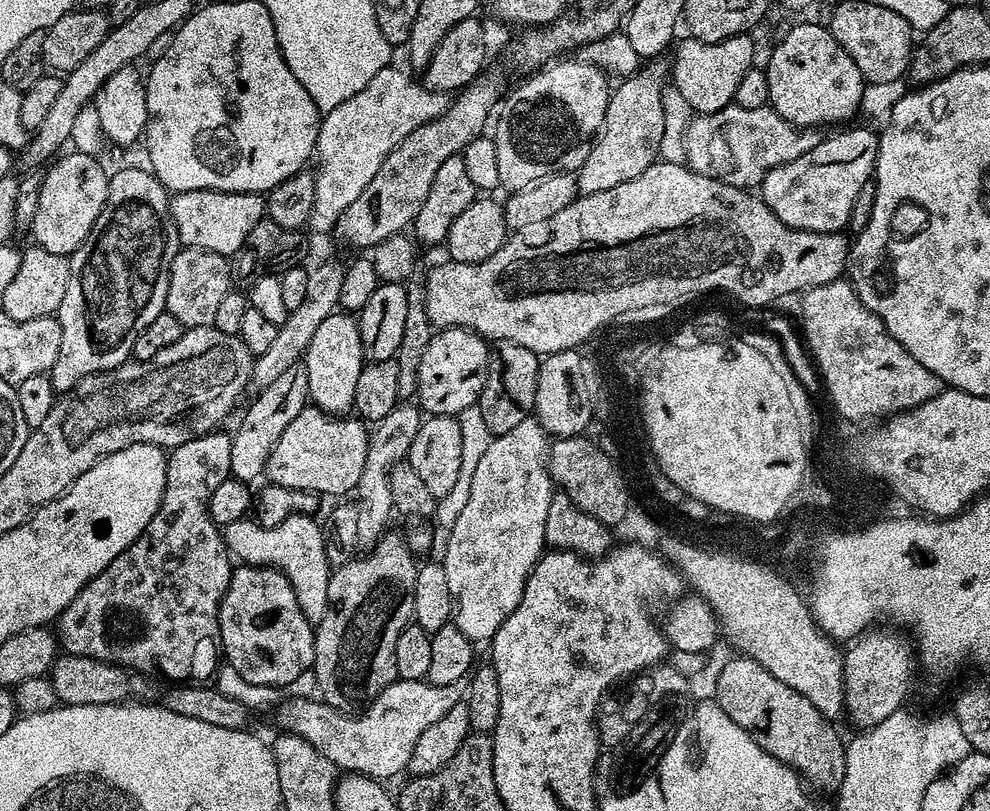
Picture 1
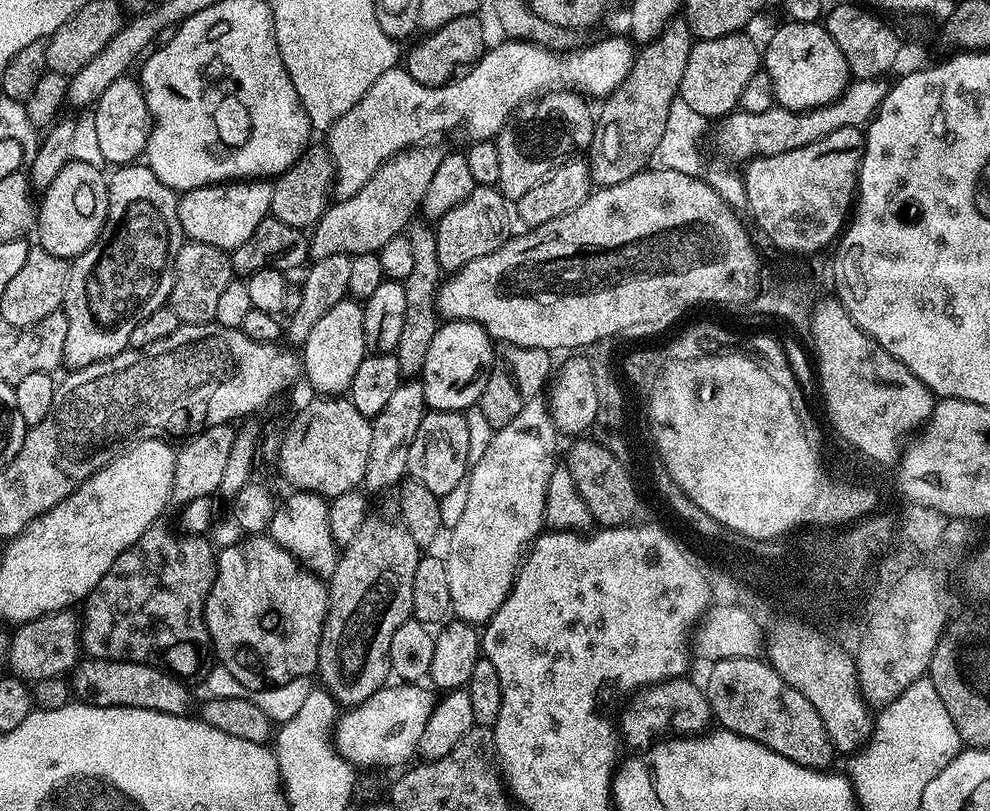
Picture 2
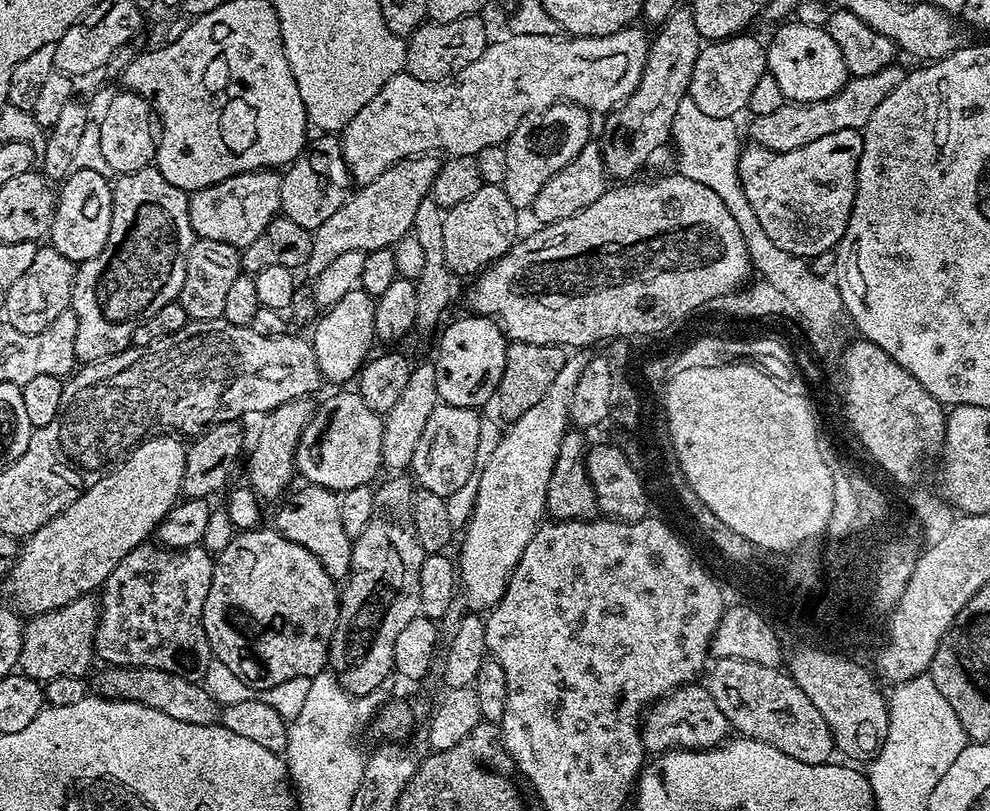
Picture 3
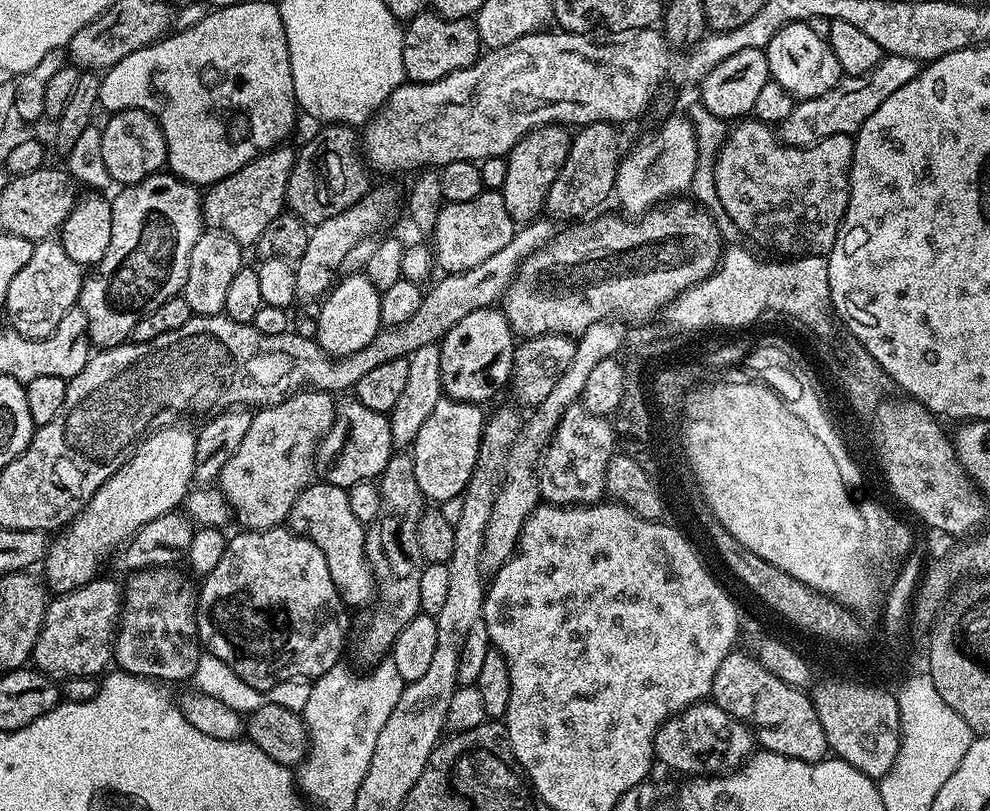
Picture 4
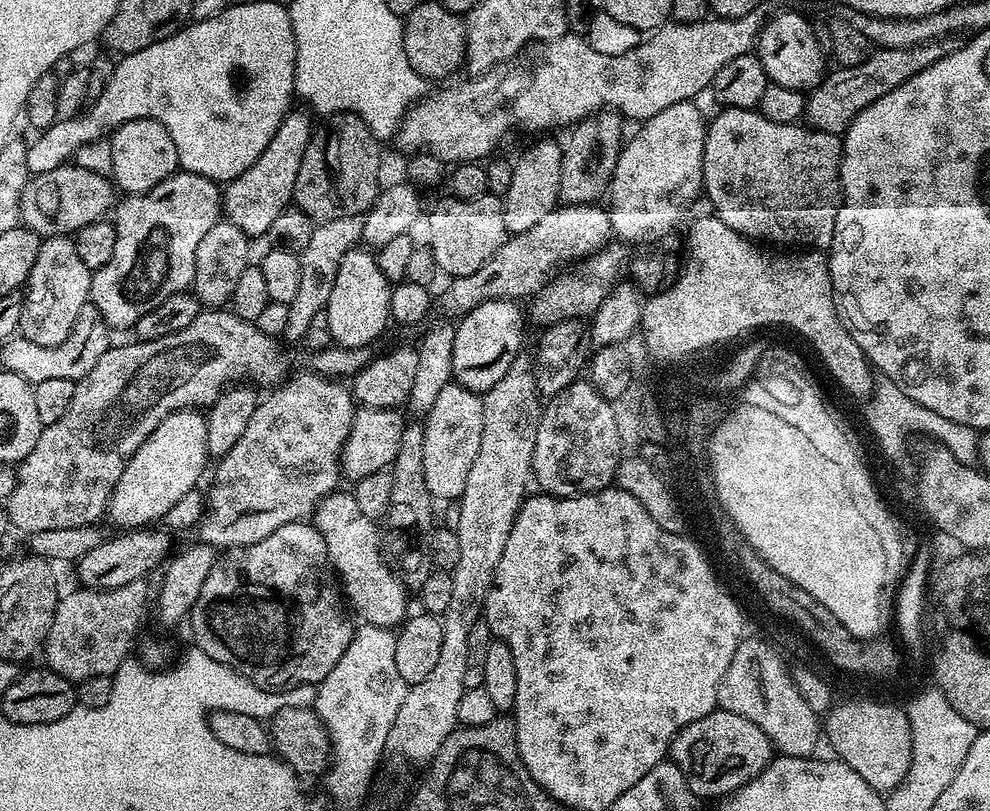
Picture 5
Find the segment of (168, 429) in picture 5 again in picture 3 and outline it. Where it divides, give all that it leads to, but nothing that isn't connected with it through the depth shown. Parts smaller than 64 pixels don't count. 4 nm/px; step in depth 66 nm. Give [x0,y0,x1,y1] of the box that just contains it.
[2,434,186,617]

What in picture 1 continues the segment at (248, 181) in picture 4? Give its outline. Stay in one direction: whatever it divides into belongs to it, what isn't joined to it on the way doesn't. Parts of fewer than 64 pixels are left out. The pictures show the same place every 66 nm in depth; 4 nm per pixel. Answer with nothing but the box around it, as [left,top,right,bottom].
[166,190,266,257]

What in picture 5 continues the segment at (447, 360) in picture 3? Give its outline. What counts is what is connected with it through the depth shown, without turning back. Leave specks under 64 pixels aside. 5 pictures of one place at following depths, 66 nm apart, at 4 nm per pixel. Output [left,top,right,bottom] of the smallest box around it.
[452,300,524,392]

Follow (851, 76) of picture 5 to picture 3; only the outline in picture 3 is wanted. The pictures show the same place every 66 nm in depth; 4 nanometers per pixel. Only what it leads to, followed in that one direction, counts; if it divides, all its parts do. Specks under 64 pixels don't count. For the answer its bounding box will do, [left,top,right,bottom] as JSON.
[751,62,905,152]

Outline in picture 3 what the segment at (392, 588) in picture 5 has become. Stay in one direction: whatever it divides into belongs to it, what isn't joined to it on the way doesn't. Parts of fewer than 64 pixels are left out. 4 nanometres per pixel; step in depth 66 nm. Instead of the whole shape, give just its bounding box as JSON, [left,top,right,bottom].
[275,483,353,581]

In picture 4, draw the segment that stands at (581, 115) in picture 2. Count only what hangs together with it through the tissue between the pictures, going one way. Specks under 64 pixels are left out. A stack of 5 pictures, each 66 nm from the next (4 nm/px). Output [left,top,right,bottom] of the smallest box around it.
[503,124,572,226]

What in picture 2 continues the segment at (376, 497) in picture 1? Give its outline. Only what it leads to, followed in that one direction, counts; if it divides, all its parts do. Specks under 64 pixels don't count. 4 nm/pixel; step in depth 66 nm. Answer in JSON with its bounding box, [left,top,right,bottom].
[363,378,425,493]

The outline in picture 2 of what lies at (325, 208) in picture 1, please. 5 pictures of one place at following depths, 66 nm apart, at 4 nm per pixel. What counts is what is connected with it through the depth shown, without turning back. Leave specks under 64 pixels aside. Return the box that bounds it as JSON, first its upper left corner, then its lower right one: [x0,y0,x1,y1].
[326,36,634,200]

